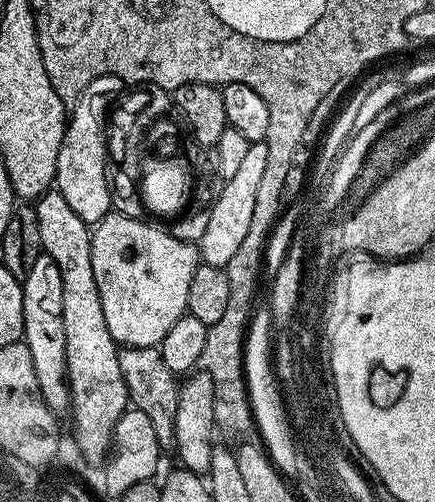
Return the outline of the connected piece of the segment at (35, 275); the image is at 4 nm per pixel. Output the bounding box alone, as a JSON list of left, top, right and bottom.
[23,255,70,415]

